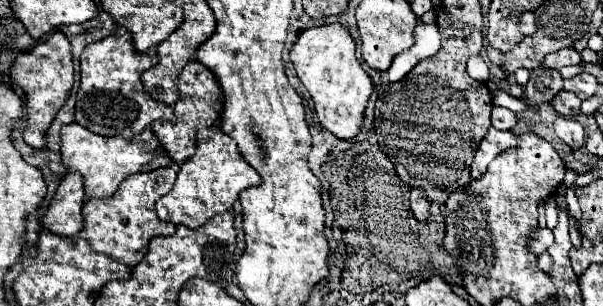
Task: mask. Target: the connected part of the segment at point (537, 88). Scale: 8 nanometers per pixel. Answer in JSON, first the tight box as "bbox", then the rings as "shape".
{"bbox":[525,65,563,109],"shape":[[[545,65],[531,71],[529,83],[525,85],[525,99],[527,105],[537,109],[539,105],[551,101],[555,93],[563,89],[563,77],[555,69],[547,69]]]}

